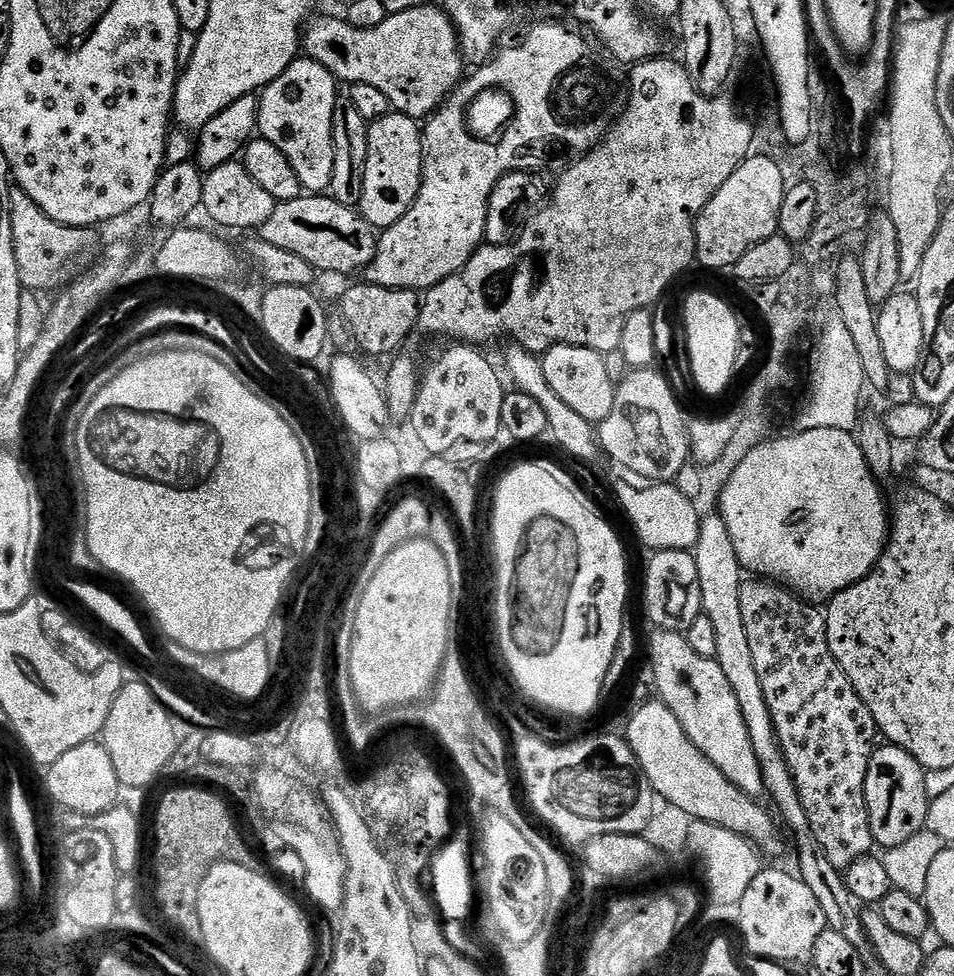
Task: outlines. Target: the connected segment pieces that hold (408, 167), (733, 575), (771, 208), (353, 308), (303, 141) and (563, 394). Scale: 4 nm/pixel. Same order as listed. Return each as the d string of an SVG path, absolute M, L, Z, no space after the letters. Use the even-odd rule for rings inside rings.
M392 110L368 125L368 149L362 178L362 194L358 211L373 229L394 226L410 210L422 182L421 125L409 116Z
M707 513L701 517L698 542L692 549L695 565L698 566L699 589L702 595L703 615L710 618L714 627L712 639L712 652L714 659L722 668L727 677L734 695L738 700L746 728L748 730L751 746L758 758L762 770L765 793L771 796L778 808L784 822L789 826L796 844L798 854L797 873L806 886L814 893L814 898L821 903L822 912L826 916L828 927L835 933L842 935L853 943L854 948L865 958L873 955L865 928L861 922L861 911L852 895L846 890L844 877L841 871L830 865L826 856L818 846L814 832L810 828L809 819L802 807L801 796L790 774L785 756L776 738L773 719L770 718L769 706L766 705L765 694L762 692L761 682L755 673L754 658L751 657L750 642L747 641L746 626L743 625L742 606L739 601L741 586L740 556L738 549L733 544L731 528L719 513Z
M748 157L741 162L696 219L695 259L708 268L731 269L750 246L777 235L784 189L781 171L769 158Z
M359 282L360 284L356 284L353 288L348 288L344 292L344 297L340 300L340 316L344 319L344 324L348 327L348 332L350 335L356 339L356 344L361 348L364 352L369 352L372 356L384 356L387 352L395 353L397 350L395 348L400 348L404 344L404 339L407 338L408 335L413 331L414 333L417 331L419 322L420 322L420 305L422 303L421 297L417 295L415 291L411 288L387 288L386 286L374 286L373 284L369 284L367 282Z
M297 58L282 75L258 96L256 126L259 135L274 142L294 166L301 189L308 194L324 194L334 178L334 106L338 99L338 81L318 62Z
M554 344L547 352L543 353L544 373L546 382L574 414L582 414L593 426L599 425L601 420L614 410L614 398L616 397L617 381L612 380L612 372L601 353L574 346L573 344Z

